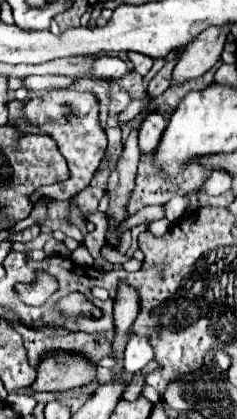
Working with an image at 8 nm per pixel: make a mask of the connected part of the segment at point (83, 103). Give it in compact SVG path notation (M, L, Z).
M50 91L46 97L42 99L32 99L26 107L24 107L24 117L28 121L28 125L32 127L40 127L44 133L48 133L60 153L66 157L68 167L70 167L70 179L64 183L56 183L56 185L48 185L44 189L40 189L40 193L46 193L50 197L58 197L58 199L72 199L78 191L82 191L84 187L88 187L94 171L98 169L104 151L106 151L106 133L98 123L98 101L94 95L90 93L78 93L78 91Z

